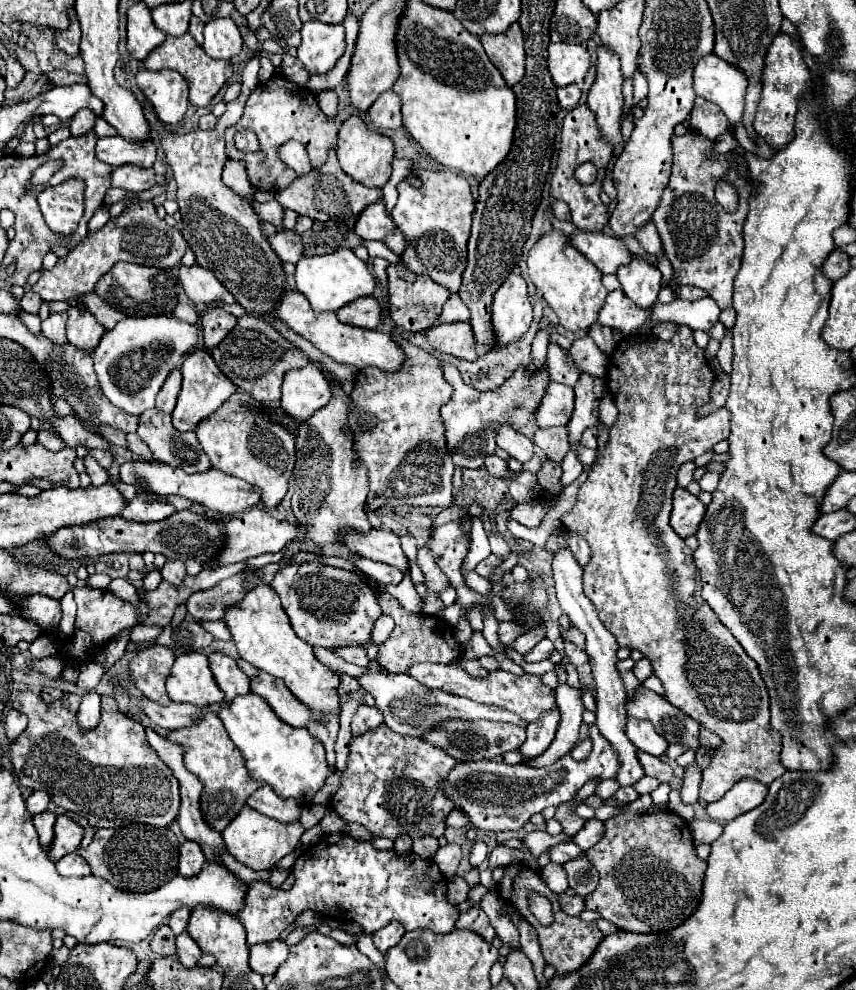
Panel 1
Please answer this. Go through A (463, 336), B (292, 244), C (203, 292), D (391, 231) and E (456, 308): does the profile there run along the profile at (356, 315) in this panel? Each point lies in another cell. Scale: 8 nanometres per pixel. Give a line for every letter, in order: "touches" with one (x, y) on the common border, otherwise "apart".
A: apart
B: apart
C: apart
D: apart
E: apart

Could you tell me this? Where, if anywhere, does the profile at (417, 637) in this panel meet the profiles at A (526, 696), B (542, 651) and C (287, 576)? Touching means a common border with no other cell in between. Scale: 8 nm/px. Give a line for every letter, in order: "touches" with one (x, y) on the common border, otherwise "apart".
A: touches (430, 662)
B: apart
C: touches (378, 602)

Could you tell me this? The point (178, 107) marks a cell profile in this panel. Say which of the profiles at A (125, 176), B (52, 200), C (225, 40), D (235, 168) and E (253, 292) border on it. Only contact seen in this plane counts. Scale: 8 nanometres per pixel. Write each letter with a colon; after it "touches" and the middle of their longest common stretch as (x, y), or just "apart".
A: apart
B: apart
C: apart
D: apart
E: touches (157, 116)

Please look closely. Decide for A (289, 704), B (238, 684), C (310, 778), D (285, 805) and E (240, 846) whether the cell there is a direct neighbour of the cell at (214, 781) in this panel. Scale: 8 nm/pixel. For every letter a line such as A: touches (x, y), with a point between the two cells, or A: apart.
A: apart
B: apart
C: touches (238, 750)
D: touches (251, 794)
E: touches (233, 818)

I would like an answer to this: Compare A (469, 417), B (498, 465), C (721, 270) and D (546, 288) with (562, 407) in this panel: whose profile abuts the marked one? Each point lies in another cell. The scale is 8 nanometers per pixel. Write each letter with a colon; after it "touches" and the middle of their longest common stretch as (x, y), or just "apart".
A: touches (540, 400)
B: apart
C: apart
D: apart

